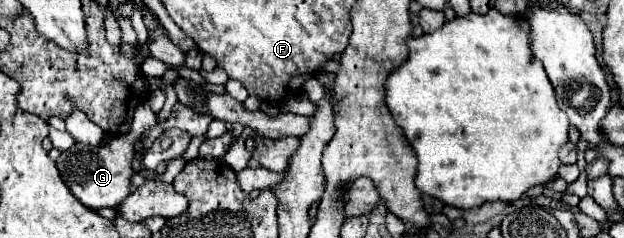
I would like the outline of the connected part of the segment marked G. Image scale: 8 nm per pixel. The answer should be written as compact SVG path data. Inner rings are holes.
M148 100L139 105L134 111L131 131L128 135L112 137L106 147L92 147L84 143L74 143L68 151L58 159L58 169L66 179L72 195L80 199L90 209L100 207L116 207L126 195L132 193L132 159L134 159L134 143L142 133L157 123L157 115L151 110Z

